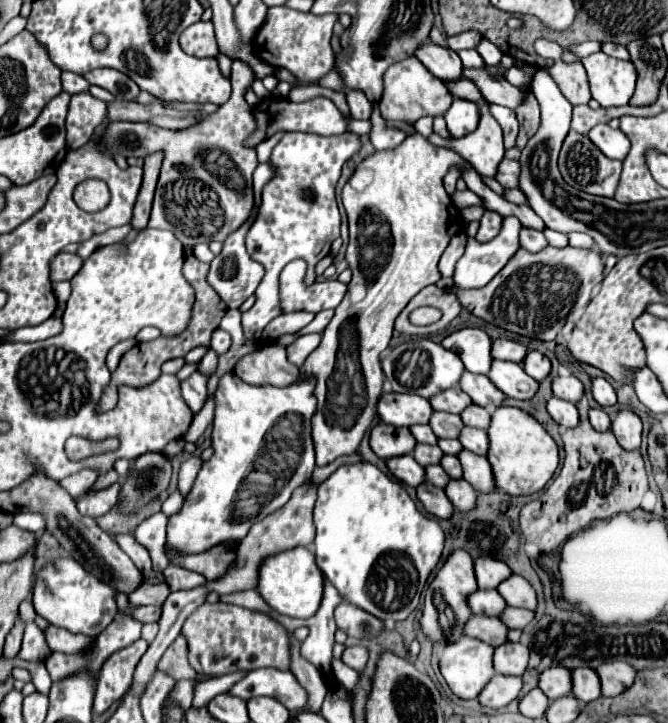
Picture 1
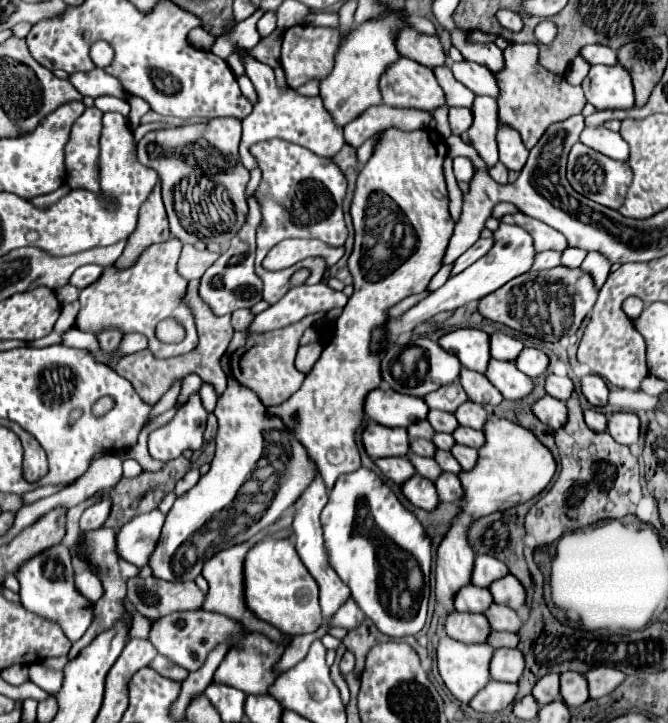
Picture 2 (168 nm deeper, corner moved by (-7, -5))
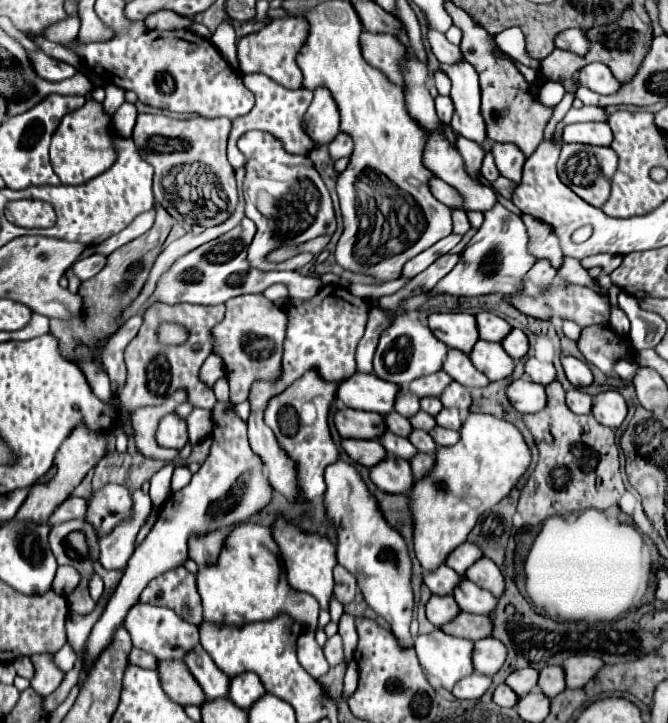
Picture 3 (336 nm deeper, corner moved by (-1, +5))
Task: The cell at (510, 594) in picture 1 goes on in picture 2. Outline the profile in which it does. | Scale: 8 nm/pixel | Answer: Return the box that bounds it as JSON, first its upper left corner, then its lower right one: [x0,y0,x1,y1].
[488,574,526,610]

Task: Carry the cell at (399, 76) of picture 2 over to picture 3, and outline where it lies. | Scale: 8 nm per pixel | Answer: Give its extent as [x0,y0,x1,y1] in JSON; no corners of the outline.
[360,30,404,86]

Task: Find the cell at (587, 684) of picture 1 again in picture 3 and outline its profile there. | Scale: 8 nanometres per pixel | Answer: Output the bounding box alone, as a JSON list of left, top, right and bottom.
[538,666,566,696]

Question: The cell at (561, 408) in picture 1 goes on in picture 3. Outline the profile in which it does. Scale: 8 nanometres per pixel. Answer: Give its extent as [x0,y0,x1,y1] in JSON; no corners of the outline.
[506,378,546,414]

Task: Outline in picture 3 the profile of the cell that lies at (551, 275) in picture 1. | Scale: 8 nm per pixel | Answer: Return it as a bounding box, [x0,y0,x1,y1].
[512,284,610,328]

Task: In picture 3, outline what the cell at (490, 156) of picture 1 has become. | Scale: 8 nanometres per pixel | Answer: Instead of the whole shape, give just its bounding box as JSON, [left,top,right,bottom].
[440,60,486,144]

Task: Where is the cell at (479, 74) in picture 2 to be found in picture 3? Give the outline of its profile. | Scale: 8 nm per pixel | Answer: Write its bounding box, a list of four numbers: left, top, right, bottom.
[428,24,462,64]

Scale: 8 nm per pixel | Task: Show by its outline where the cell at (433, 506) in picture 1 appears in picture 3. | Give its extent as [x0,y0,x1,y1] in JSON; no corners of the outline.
[370,456,414,494]

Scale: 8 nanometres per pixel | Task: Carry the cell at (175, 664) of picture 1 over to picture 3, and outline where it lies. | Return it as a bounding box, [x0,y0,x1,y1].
[128,648,156,668]

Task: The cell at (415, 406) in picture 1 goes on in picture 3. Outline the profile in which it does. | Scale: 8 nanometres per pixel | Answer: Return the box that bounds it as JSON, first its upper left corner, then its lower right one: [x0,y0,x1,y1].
[336,372,398,416]

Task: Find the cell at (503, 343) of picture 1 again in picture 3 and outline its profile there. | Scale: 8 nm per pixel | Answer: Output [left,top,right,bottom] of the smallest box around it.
[476,312,512,342]

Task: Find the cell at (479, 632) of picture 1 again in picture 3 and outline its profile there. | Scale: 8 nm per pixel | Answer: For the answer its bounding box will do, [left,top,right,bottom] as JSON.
[426,596,458,626]

